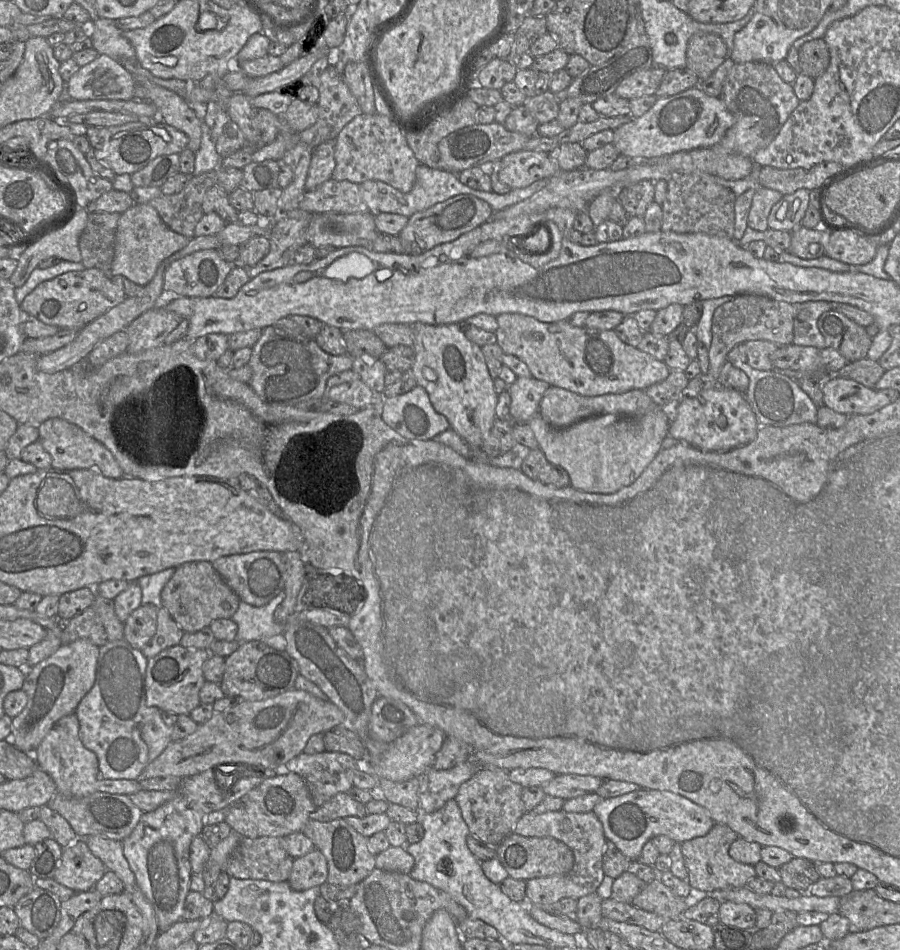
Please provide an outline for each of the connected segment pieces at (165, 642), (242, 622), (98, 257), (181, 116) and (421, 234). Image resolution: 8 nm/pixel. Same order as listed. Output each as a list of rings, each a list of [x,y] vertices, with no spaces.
[[[164,608],[158,609],[157,629],[151,641],[141,649],[142,654],[150,659],[161,651],[180,644],[184,631],[177,625],[170,613]]]
[[[283,590],[263,606],[252,606],[240,600],[238,609],[231,618],[238,626],[236,640],[239,642],[260,641],[282,634],[288,622],[276,622],[274,612],[284,599],[285,591]]]
[[[89,213],[87,223],[79,238],[81,262],[86,269],[101,270],[113,282],[122,282],[126,297],[141,295],[145,286],[137,285],[123,276],[111,273],[115,251],[115,234],[119,213]]]
[[[135,76],[135,84],[142,85],[146,88],[148,91],[148,101],[156,106],[163,122],[183,132],[188,137],[187,148],[194,153],[198,151],[202,135],[201,121],[190,105],[173,91],[152,83],[144,76]]]
[[[470,194],[456,195],[423,211],[416,212],[409,217],[407,225],[398,235],[405,250],[404,254],[418,255],[437,245],[452,242],[462,234],[488,221],[493,212],[486,201]]]

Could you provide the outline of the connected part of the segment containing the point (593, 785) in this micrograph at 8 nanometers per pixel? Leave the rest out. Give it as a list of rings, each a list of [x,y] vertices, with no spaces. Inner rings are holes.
[[[557,774],[541,787],[546,795],[569,799],[596,792],[602,782],[601,778],[592,775]]]

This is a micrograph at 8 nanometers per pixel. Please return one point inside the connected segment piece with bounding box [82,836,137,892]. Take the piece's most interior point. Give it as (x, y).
(110, 852)

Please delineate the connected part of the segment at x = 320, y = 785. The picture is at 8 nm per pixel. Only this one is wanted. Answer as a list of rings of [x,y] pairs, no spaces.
[[[341,752],[301,753],[291,759],[285,771],[298,774],[306,783],[315,806],[321,807],[338,793],[353,787],[353,778],[362,762]]]

